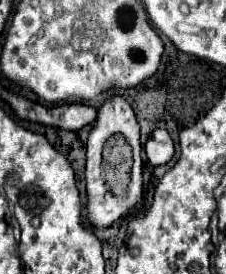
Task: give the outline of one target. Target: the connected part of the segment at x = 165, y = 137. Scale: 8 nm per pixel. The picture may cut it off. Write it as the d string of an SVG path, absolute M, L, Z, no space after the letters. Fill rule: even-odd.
M156 129L146 143L146 157L150 165L166 165L174 155L174 143L166 129Z

